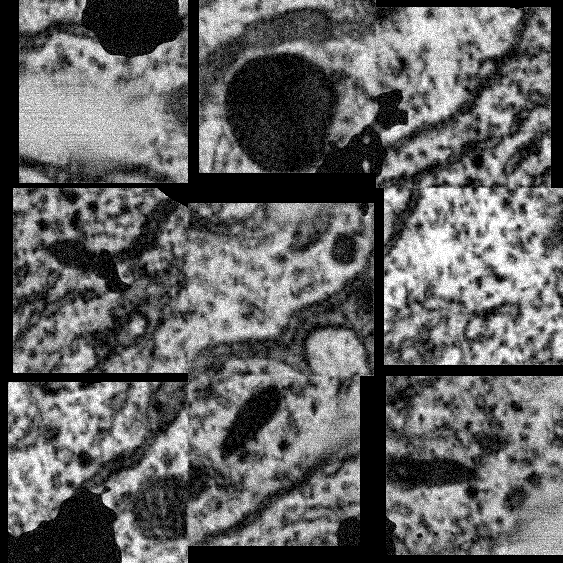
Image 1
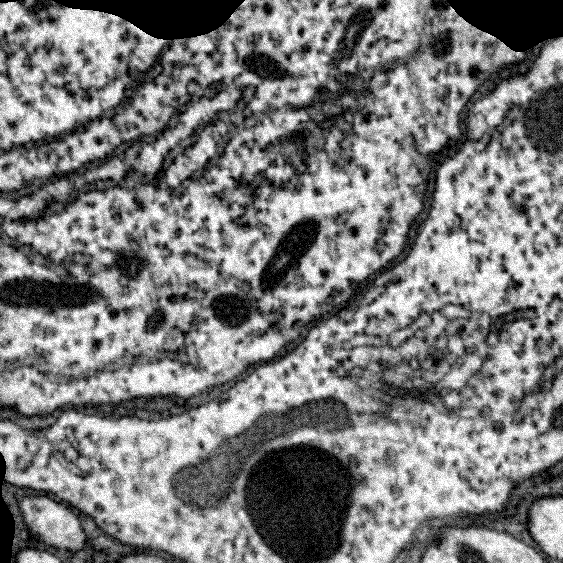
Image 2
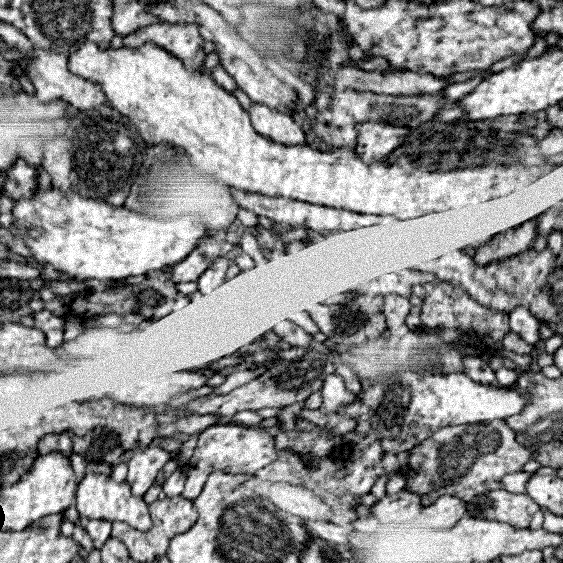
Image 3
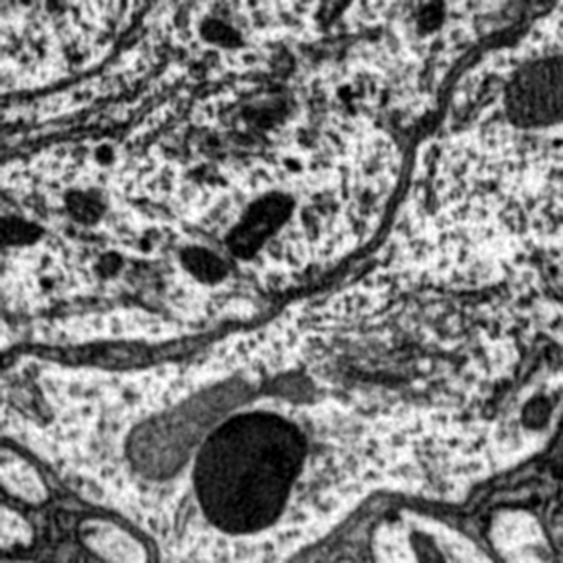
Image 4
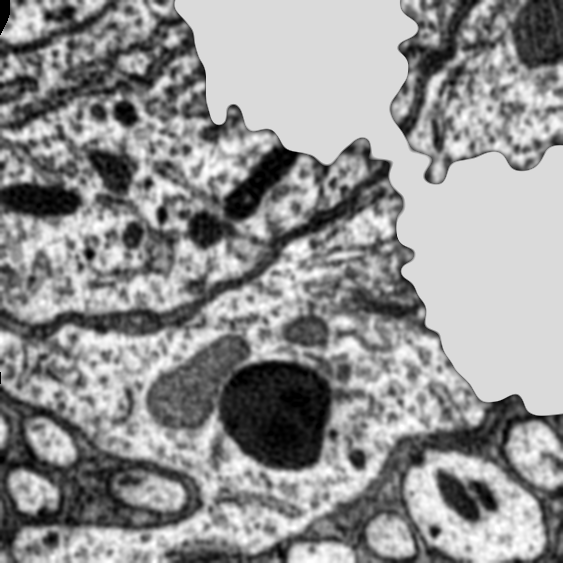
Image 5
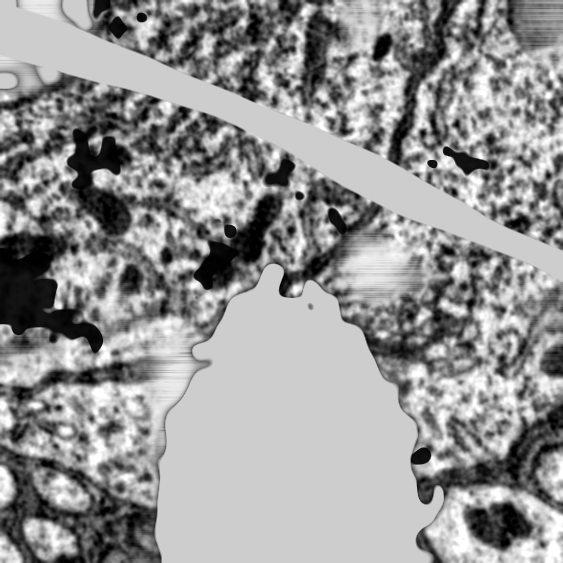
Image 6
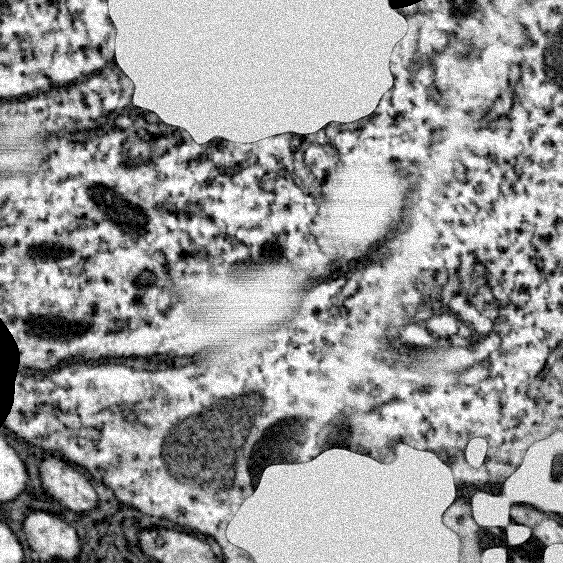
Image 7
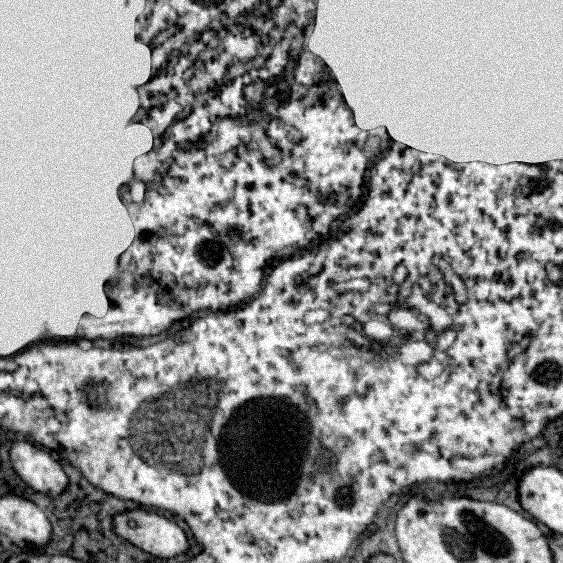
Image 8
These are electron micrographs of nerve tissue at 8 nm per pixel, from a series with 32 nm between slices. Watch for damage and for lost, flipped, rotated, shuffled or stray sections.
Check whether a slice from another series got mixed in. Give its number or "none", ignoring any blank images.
3

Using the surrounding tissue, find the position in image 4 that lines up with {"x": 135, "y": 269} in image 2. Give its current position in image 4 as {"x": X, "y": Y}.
{"x": 90, "y": 213}

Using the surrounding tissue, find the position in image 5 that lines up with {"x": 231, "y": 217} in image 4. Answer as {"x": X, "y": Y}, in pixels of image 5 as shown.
{"x": 239, "y": 174}

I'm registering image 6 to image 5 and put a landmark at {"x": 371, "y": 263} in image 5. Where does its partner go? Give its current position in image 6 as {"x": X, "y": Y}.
{"x": 372, "y": 305}

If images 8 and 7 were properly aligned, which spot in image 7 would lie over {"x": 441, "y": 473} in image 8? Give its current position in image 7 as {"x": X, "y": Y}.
{"x": 480, "y": 480}

